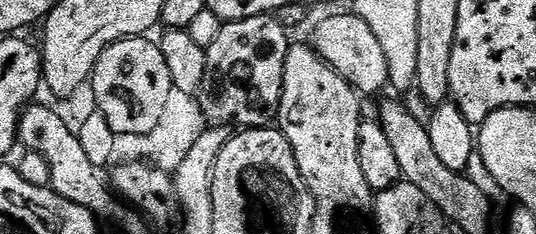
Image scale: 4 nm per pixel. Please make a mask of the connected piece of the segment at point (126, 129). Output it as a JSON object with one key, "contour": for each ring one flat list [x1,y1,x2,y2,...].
{"contour":[[129,38,111,44,98,58,90,83,94,90,94,98,97,99,98,111,105,116,110,129,120,138,126,134,149,136,158,126,162,110,165,109,165,103,173,88,170,66,166,66,166,58,159,43,152,41,151,44,148,38]]}

